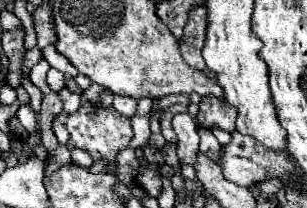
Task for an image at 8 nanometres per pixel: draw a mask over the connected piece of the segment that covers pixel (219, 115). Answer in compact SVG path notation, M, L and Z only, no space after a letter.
M214 99L212 101L202 101L200 103L200 113L196 117L200 127L220 127L224 131L234 131L234 123L236 123L238 111L234 111L234 107L230 107L230 103L224 103L224 99Z

